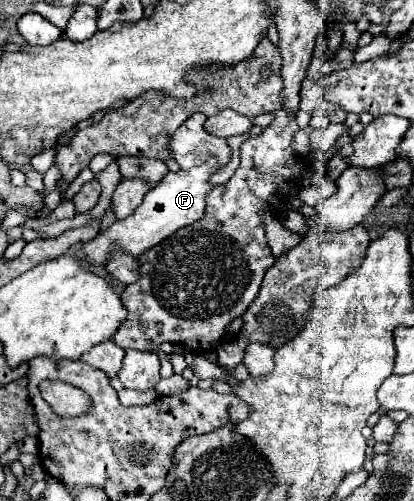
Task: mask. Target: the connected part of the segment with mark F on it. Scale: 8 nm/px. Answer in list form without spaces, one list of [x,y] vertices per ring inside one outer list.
[[[211,154],[201,166],[195,166],[191,170],[179,170],[179,172],[169,172],[155,188],[151,188],[141,206],[127,216],[127,220],[119,220],[119,224],[113,224],[105,232],[99,232],[91,242],[83,244],[83,254],[87,256],[89,262],[95,264],[105,264],[107,262],[107,250],[111,244],[121,244],[125,252],[129,252],[133,258],[137,258],[143,250],[153,248],[167,236],[171,236],[175,230],[189,226],[205,216],[205,206],[207,206],[207,196],[213,190],[213,184],[209,182],[213,174],[221,170],[219,158]]]

